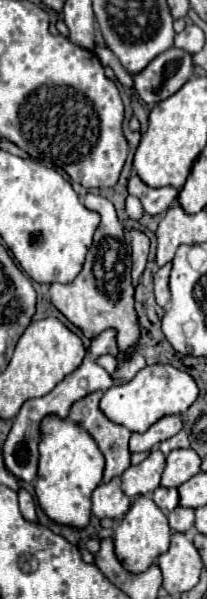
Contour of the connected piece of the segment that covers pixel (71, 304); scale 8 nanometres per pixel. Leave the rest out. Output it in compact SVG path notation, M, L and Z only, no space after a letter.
M86 194L82 204L88 210L94 210L100 214L100 226L94 234L94 242L88 250L86 262L82 272L70 282L70 284L50 284L50 298L54 306L88 338L98 336L98 332L106 328L118 328L118 346L122 352L118 356L124 356L134 350L140 330L138 330L138 318L134 312L134 288L130 280L130 240L122 228L122 224L116 218L116 210L112 202L98 194Z

